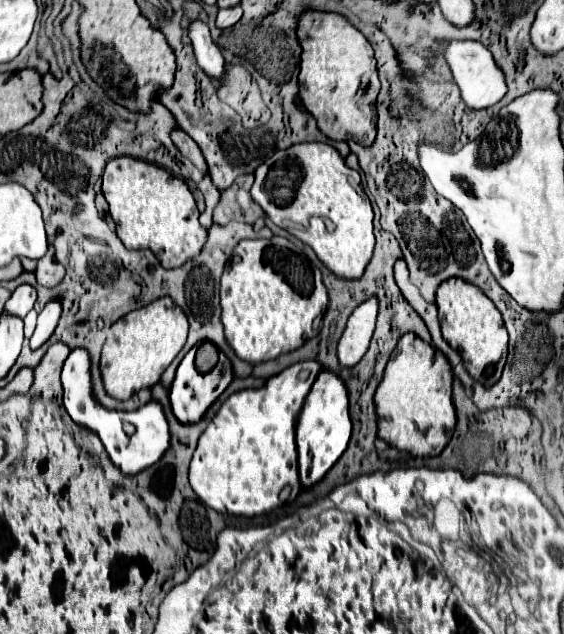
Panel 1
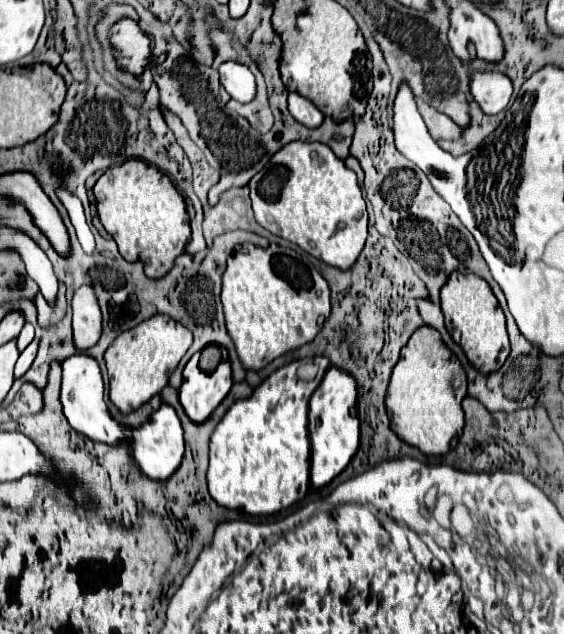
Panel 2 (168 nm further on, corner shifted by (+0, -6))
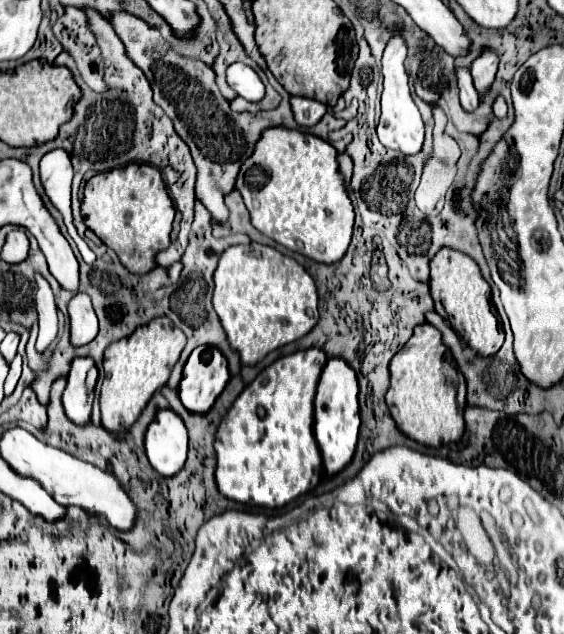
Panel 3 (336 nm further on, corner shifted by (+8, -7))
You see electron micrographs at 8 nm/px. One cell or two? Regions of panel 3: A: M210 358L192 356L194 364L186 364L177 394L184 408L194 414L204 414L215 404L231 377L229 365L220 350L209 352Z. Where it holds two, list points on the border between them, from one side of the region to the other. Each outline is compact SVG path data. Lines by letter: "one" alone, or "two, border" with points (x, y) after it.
A: one

